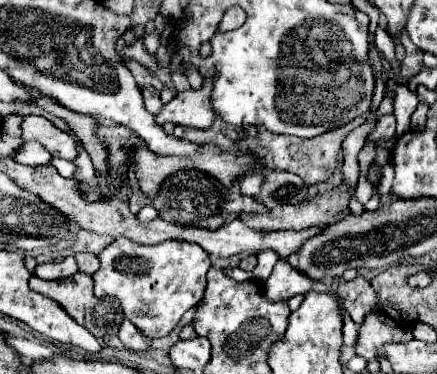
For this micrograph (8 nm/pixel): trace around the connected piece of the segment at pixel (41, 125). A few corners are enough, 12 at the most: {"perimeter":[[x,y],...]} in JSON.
{"perimeter":[[25,117],[23,141],[45,145],[55,157],[75,161],[77,137],[45,117]]}

